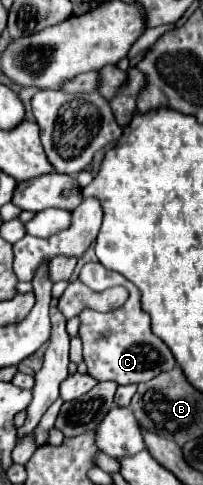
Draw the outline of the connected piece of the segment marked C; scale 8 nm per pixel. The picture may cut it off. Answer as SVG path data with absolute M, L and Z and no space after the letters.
M100 262L84 264L80 272L80 280L92 288L92 290L106 290L112 286L124 286L128 290L128 300L124 306L112 310L112 312L94 312L84 310L80 314L80 336L84 344L84 362L88 366L88 372L96 380L112 380L116 384L140 384L148 382L160 372L168 372L176 366L176 360L168 346L152 334L150 330L150 316L146 312L140 312L140 292L132 286L130 280L124 276L106 270Z

